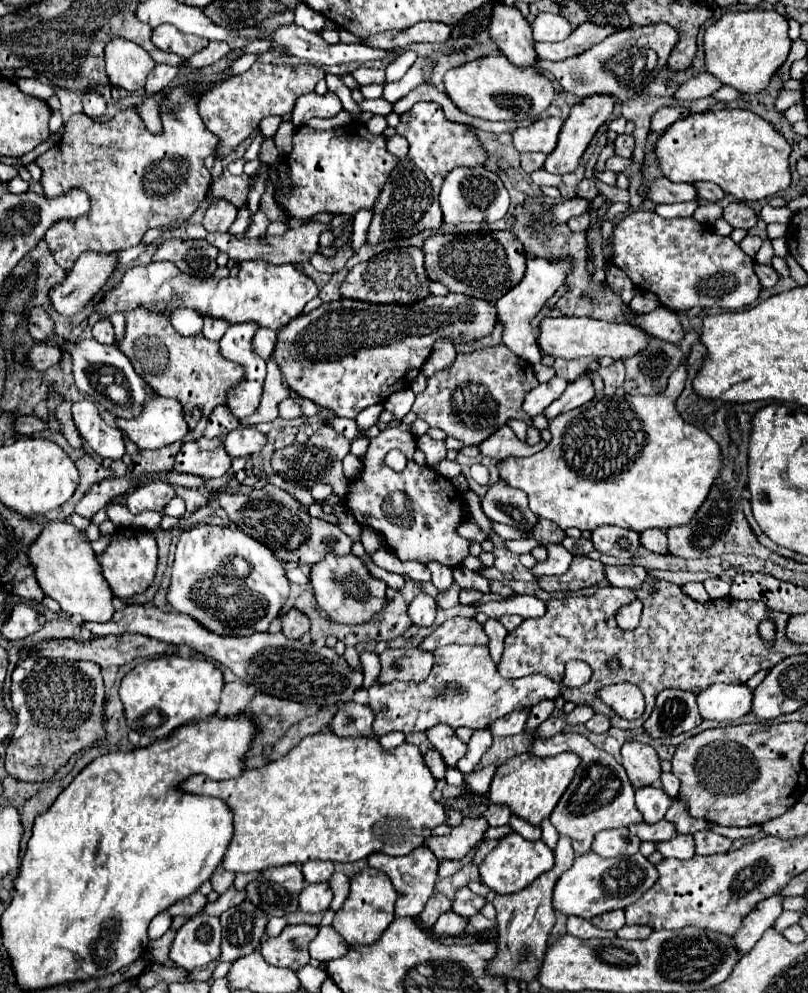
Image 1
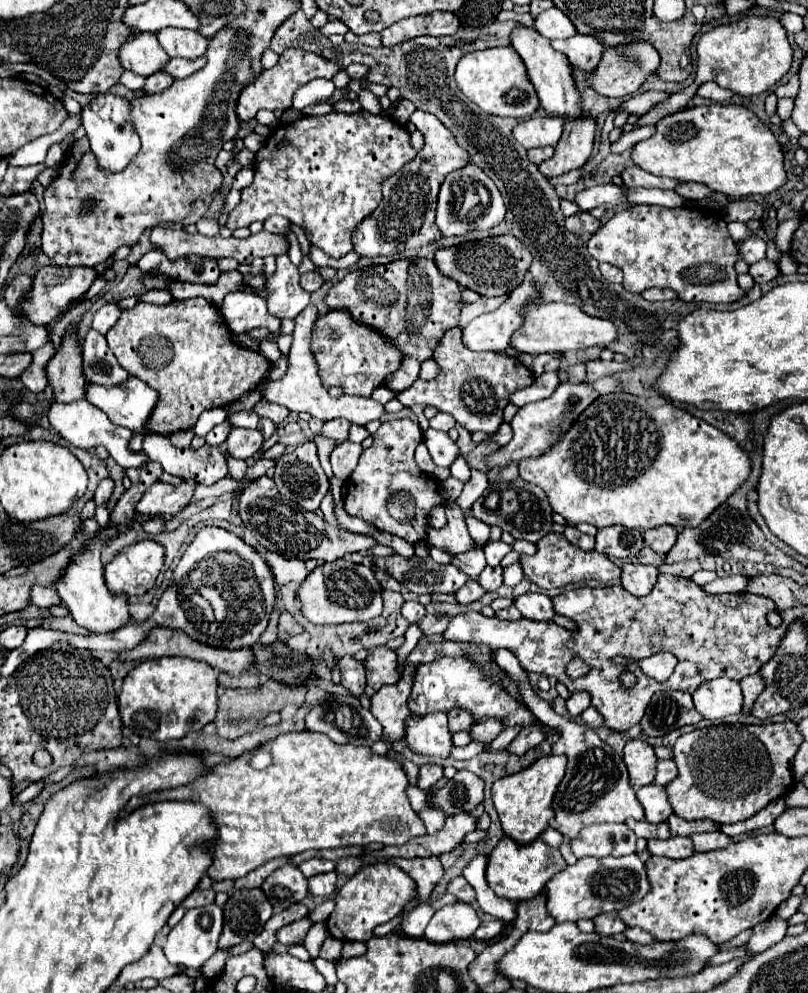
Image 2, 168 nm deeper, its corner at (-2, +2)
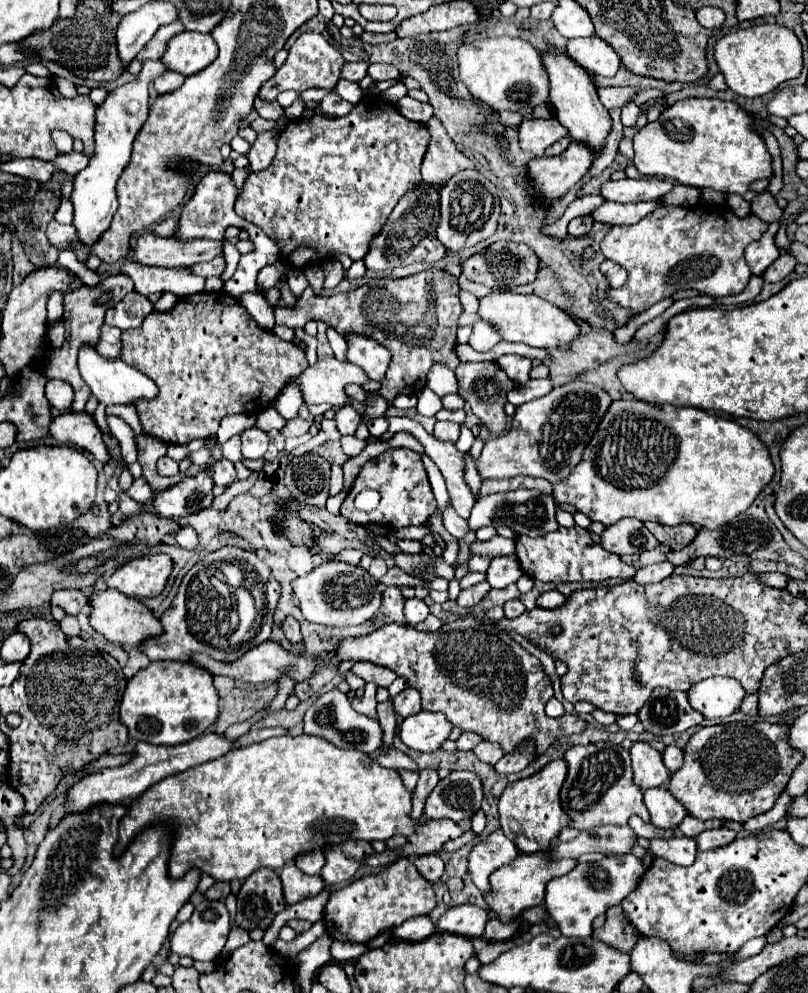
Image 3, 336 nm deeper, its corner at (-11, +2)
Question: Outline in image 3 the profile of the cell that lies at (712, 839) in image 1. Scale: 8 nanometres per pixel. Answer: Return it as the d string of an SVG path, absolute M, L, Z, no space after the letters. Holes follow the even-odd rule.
M718 828L718 830L706 830L700 836L696 836L698 850L716 850L720 846L726 846L736 840L736 832L728 828Z

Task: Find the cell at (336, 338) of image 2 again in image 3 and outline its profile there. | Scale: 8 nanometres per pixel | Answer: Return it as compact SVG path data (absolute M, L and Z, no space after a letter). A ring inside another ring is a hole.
M350 332L346 336L346 342L348 342L346 360L360 366L368 374L368 380L382 382L386 368L390 366L390 360L392 360L390 350L378 344L376 340L368 336L360 336L356 332Z

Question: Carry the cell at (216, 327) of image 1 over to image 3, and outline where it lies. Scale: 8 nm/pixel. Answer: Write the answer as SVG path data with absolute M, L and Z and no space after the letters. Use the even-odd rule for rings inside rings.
M130 292L128 296L124 296L122 302L118 302L114 308L106 312L106 324L116 326L120 330L138 328L152 310L154 304L148 298L140 296L138 292Z

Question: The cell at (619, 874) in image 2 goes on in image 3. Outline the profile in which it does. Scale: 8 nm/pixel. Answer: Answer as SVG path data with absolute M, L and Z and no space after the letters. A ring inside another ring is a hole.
M634 854L606 856L600 862L578 864L570 874L548 882L544 904L564 936L578 936L578 938L590 936L592 920L604 914L610 906L620 904L630 892L634 892L644 874L646 874L646 864Z

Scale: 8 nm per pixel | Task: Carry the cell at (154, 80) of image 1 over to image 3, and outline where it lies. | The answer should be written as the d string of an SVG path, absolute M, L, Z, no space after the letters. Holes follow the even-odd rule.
M166 72L164 76L154 80L154 88L156 88L158 94L166 94L166 92L180 88L184 84L184 80L186 80L186 76L180 74L180 72Z

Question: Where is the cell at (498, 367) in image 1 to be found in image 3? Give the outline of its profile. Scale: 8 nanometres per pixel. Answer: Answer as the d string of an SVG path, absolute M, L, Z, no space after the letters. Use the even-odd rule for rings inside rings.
M460 362L454 372L458 378L458 394L470 404L480 424L486 426L492 434L500 436L506 430L506 394L518 384L508 378L508 374L496 362Z

